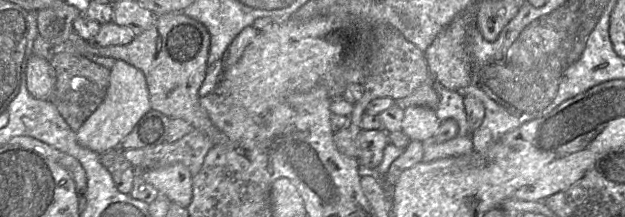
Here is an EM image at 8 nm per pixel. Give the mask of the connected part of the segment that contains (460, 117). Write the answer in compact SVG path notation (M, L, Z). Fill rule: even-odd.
M434 82L434 88L439 95L439 103L435 109L440 121L454 119L459 126L458 137L469 136L468 123L463 104L463 95L452 91L438 82Z

